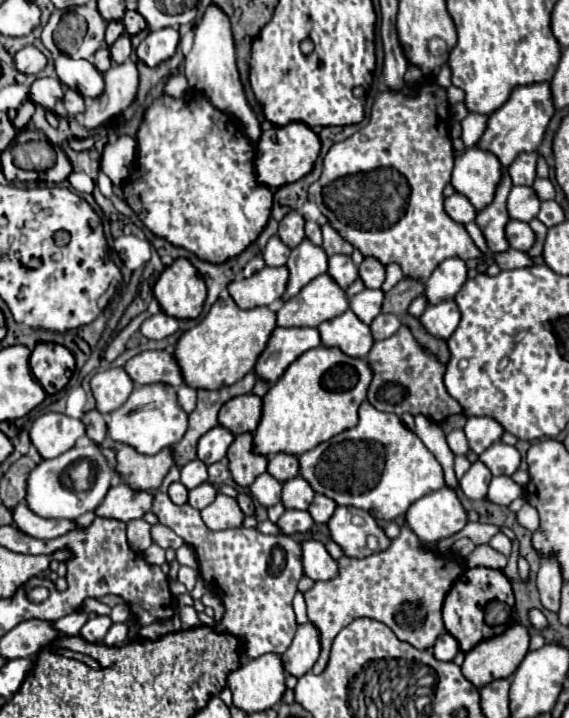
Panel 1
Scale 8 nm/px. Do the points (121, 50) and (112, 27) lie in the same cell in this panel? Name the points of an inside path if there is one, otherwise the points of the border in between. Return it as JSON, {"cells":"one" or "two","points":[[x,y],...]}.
{"cells":"two","points":[[108,47],[111,47],[119,39],[119,36],[122,36],[126,33]]}

